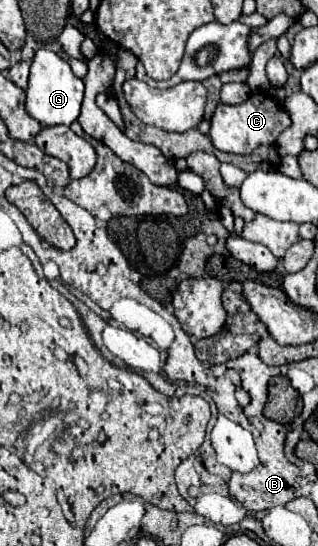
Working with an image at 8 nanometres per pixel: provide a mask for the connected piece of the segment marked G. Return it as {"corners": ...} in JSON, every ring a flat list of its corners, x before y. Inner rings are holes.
{"corners":[[38,49,30,65,30,81,26,89,26,111,44,127,70,125,78,119,78,111,84,97,84,83,78,79,70,65,48,49]]}

